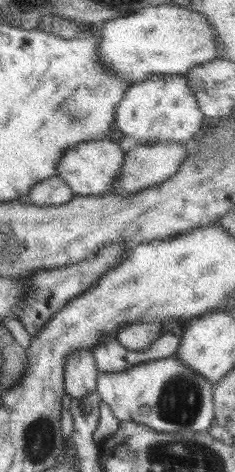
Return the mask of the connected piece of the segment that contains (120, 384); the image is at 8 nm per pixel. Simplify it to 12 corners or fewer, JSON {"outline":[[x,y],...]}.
{"outline":[[177,355],[100,372],[120,421],[209,431],[214,385]]}

